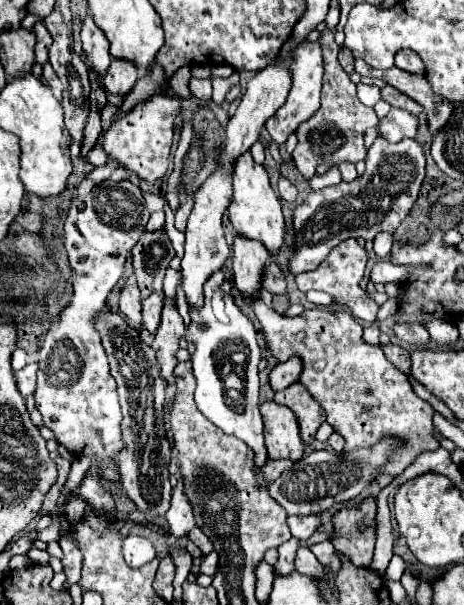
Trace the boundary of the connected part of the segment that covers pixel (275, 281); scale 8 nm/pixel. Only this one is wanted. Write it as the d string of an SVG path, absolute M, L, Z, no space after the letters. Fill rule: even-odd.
M270 264L264 270L264 288L272 294L288 294L286 274L278 264Z

